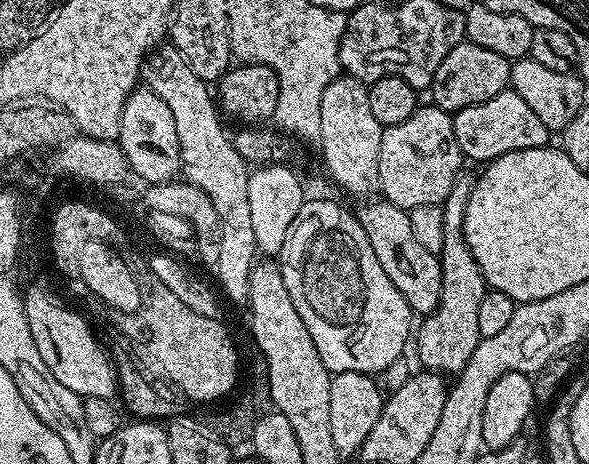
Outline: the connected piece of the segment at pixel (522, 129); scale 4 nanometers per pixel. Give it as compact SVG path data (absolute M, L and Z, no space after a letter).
M512 89L503 93L495 93L491 101L479 101L479 105L467 105L467 109L453 115L455 125L455 141L459 141L459 149L466 160L474 159L480 165L488 165L493 160L507 153L515 153L523 149L539 149L551 143L551 132L538 115L527 106L527 101L519 97Z

